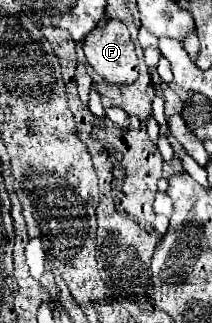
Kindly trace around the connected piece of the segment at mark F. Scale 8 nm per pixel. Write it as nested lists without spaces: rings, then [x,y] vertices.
[[[105,21],[105,25],[93,29],[85,41],[83,41],[83,51],[87,57],[87,63],[93,67],[93,71],[105,79],[111,85],[131,85],[137,81],[137,55],[135,55],[135,47],[133,41],[129,37],[129,29],[121,23],[121,21]]]

